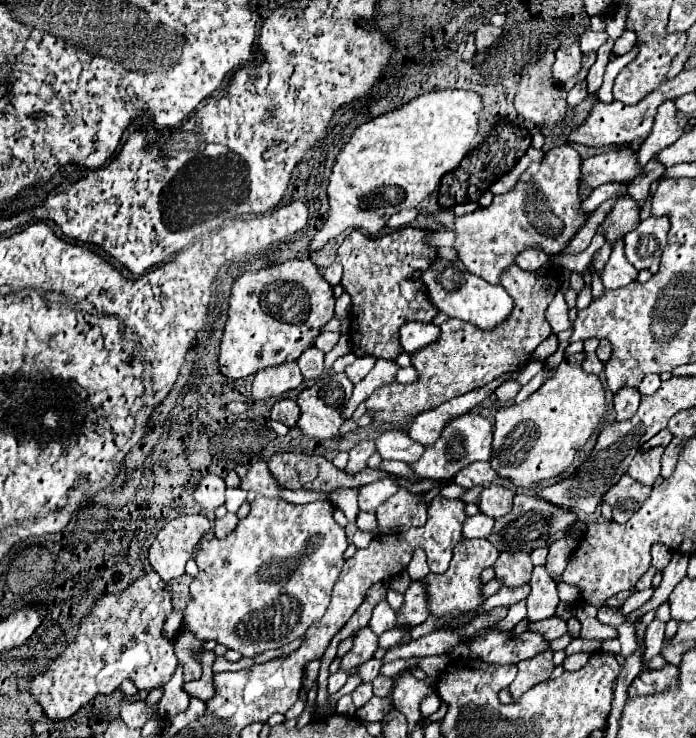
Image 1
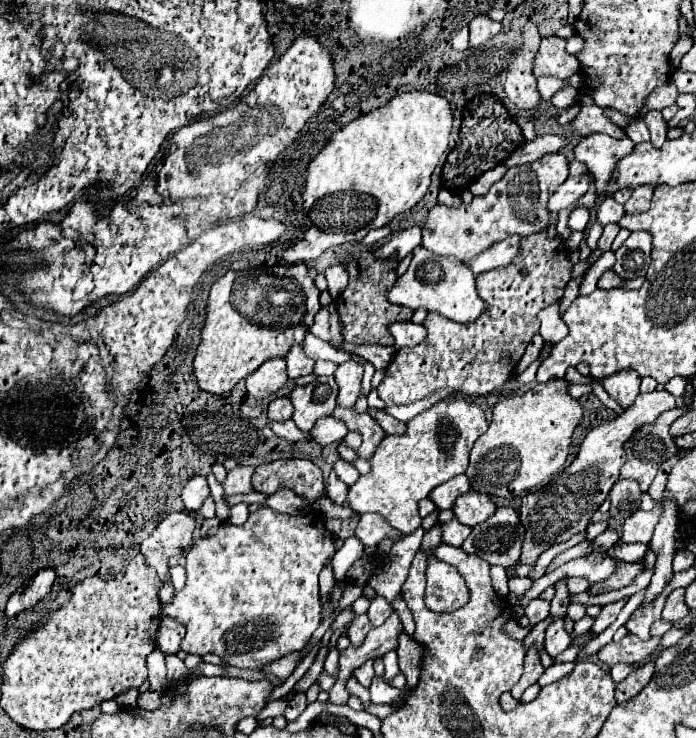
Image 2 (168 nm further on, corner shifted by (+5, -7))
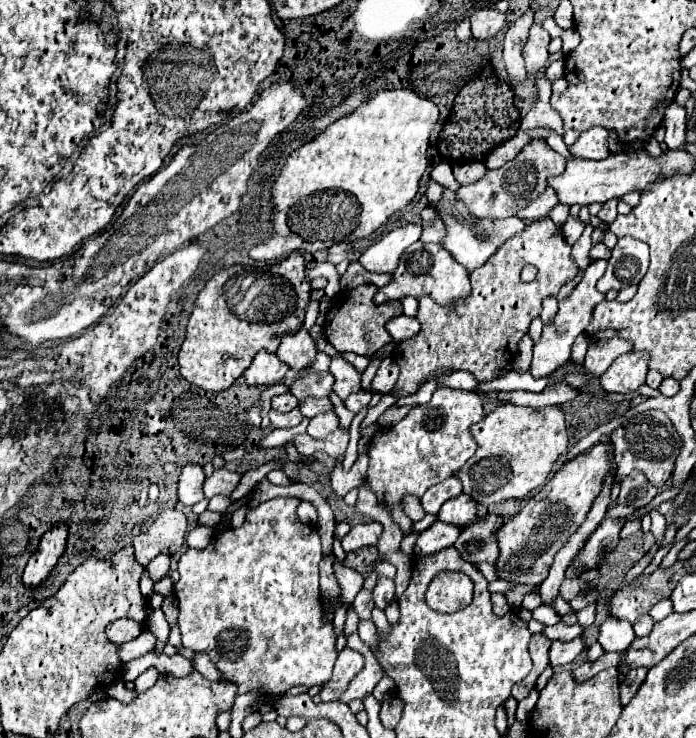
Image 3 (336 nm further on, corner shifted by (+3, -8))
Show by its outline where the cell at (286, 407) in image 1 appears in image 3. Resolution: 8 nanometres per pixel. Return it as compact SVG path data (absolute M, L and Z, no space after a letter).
M290 392L272 398L272 410L278 410L278 412L290 412L290 410L294 410L294 408L298 408L298 400L294 400L294 396L292 396Z

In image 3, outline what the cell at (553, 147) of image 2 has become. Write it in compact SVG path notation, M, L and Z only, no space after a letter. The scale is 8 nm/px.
M518 132L516 136L512 136L512 140L506 140L506 144L500 144L498 148L494 148L494 152L486 154L486 168L500 168L506 160L512 160L526 142L530 142L530 136L526 136L526 132Z

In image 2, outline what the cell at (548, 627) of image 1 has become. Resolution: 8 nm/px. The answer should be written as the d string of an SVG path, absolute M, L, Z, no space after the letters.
M556 619L556 621L548 627L548 637L546 637L548 655L550 655L550 657L556 657L556 655L562 653L570 643L572 643L572 635L568 635L568 633L564 631L564 619Z

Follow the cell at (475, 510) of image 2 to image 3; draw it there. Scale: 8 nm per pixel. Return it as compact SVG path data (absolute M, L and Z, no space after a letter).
M468 494L450 498L446 500L446 504L442 504L438 512L438 520L446 524L454 524L454 526L464 526L476 518L476 506L478 504Z

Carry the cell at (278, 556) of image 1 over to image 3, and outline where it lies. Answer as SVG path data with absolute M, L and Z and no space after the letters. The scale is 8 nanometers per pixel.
M272 498L256 508L250 508L246 514L246 520L240 528L226 528L222 534L216 534L208 548L204 550L194 550L188 548L178 562L178 572L180 572L180 580L174 586L174 598L178 600L178 624L180 624L180 632L182 632L182 646L194 650L194 652L204 652L210 656L210 660L214 662L214 666L218 668L218 672L222 672L224 680L232 682L238 686L238 694L250 692L250 690L258 690L262 692L266 698L264 700L272 700L276 696L286 694L286 690L290 690L292 686L324 686L330 676L332 676L332 666L334 660L338 656L336 652L336 634L332 624L324 622L324 606L323 598L319 588L319 562L322 560L322 548L320 548L320 536L316 532L316 526L308 526L302 524L296 516L296 508L298 508L300 500L298 498Z

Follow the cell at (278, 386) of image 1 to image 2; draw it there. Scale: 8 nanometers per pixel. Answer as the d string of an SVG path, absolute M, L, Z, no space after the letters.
M268 359L252 375L246 377L246 387L254 399L266 399L280 391L286 385L286 381L288 373L284 359Z

